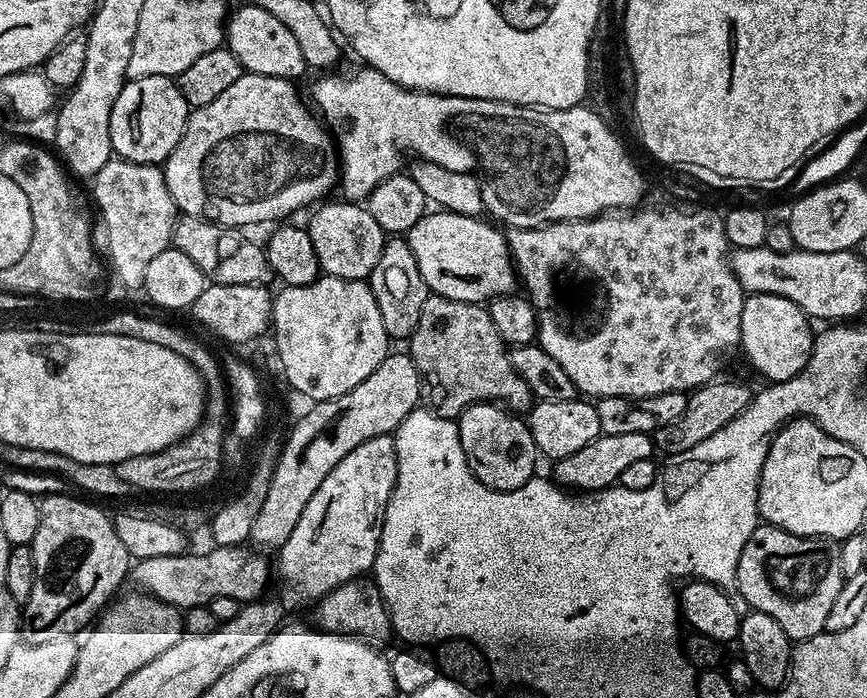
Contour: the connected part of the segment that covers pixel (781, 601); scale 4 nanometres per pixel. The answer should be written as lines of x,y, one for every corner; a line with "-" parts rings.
761,523
750,534
746,546
742,546
735,591
740,592
739,599
744,599
751,611
770,614
786,630
789,640
799,642
824,632
826,618
845,579
839,543
819,536
790,534

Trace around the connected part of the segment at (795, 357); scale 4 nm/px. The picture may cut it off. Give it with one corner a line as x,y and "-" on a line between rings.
753,292
745,295
744,305
742,306
742,326
740,327
740,348
746,359
752,363
752,368
760,376
765,376
765,381
773,384
781,384
806,366
806,362
812,353
812,342
814,339
814,328
810,323
809,316
790,298
778,298
778,294
758,294

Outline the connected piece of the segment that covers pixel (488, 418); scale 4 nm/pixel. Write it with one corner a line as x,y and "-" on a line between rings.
495,402
471,404
460,413
458,427
466,462
478,482
496,492
509,492
518,490
527,480
532,479
537,471
536,443
527,423
517,413

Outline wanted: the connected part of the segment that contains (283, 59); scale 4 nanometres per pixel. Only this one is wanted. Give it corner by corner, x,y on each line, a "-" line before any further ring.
245,3
233,16
231,13
226,24
226,46
232,51
234,58
238,58
245,73
253,72
270,78
295,81
296,76
306,72
302,46
298,46
294,34
286,30
286,26
282,26
282,22
274,18
274,14
258,6

